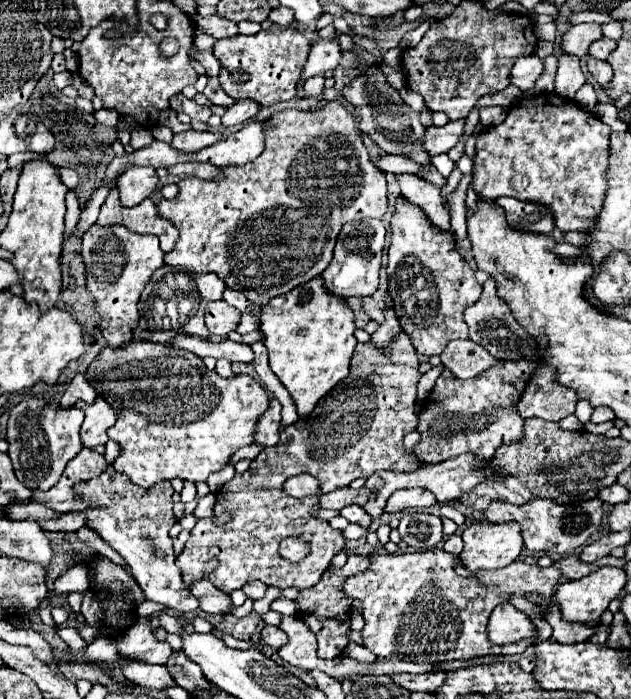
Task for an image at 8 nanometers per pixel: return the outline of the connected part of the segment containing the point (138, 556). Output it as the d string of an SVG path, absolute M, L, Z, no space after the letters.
M109 466L101 476L87 482L77 482L73 490L89 506L85 508L85 526L95 530L125 560L137 584L141 590L145 590L147 600L175 608L181 614L197 610L197 598L181 580L181 572L175 564L173 542L169 538L169 528L175 524L171 500L174 489L170 481L159 482L149 489L137 488L127 480L127 476Z

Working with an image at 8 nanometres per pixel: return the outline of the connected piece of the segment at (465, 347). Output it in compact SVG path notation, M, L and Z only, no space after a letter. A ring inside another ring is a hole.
M453 340L441 352L441 362L457 378L467 380L471 374L477 374L483 368L491 368L497 358L493 358L481 344L473 340Z

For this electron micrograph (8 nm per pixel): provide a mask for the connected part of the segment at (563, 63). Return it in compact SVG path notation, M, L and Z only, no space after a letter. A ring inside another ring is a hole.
M561 54L555 76L555 94L563 98L573 98L583 84L585 84L585 74L579 68L579 58L571 54Z

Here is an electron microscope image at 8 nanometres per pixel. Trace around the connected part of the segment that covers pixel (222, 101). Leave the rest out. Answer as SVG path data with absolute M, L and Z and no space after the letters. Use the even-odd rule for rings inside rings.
M209 80L205 92L203 92L213 104L219 104L219 106L231 106L231 102L235 102L235 99L229 98L221 86L219 86L219 80Z

